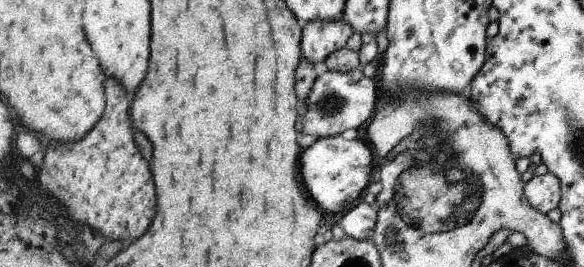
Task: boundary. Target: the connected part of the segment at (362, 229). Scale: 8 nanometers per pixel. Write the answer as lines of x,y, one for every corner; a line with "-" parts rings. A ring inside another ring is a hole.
360,199
358,205
350,208
338,224
346,235
357,240
366,240
368,233
377,224
377,210
376,205

